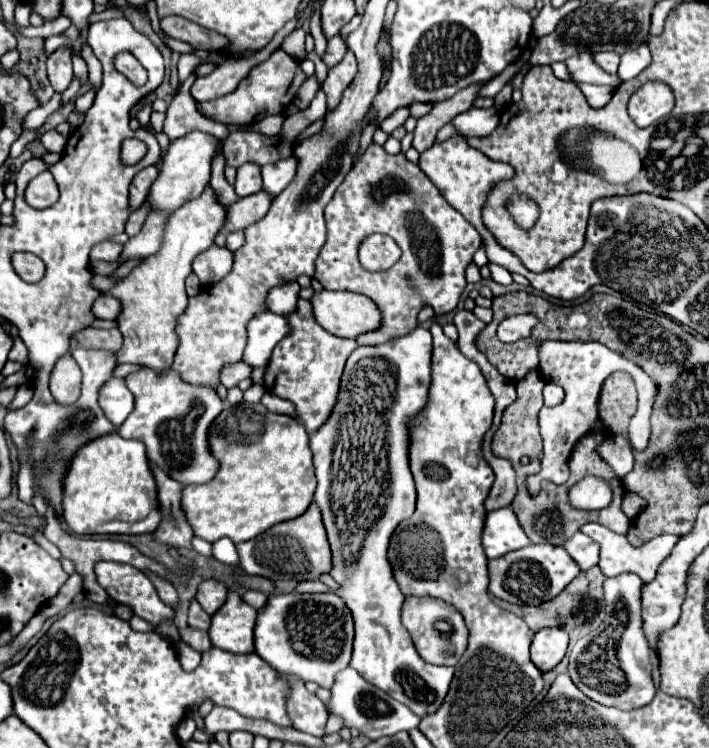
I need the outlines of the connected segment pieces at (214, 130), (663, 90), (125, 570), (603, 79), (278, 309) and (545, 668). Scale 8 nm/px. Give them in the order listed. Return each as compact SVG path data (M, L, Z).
M192 73L183 82L183 88L179 90L179 94L173 98L173 102L167 108L167 120L164 122L162 131L169 136L169 140L173 140L173 138L181 138L181 136L189 134L197 128L205 128L205 132L209 132L209 134L217 136L221 142L225 142L225 138L229 134L227 125L203 118L195 108L190 88L196 79L197 76Z
M647 82L629 100L629 116L639 128L665 123L675 105L673 92L659 82Z
M99 562L99 566L95 566L95 576L97 576L97 582L105 588L105 592L113 600L117 600L119 604L131 606L135 616L147 620L153 628L159 628L161 622L167 622L167 620L175 618L173 608L169 608L167 604L161 602L161 598L157 596L155 586L151 584L151 580L141 570L137 570L129 564L119 564L119 562Z
M577 54L573 58L569 58L567 62L567 70L571 74L573 82L587 82L587 84L607 84L611 88L617 88L621 84L621 78L617 74L607 74L605 70L601 70L593 60L591 54Z
M289 282L289 284L281 284L277 288L271 288L267 294L267 308L275 314L287 314L295 310L295 302L299 298L299 284L297 282Z
M557 628L539 630L531 642L531 662L541 672L551 672L563 660L567 642L569 638L565 630L557 630Z

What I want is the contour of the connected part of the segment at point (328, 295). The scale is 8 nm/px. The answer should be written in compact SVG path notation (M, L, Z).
M321 290L311 298L317 324L341 338L355 338L375 330L381 322L379 308L363 294Z

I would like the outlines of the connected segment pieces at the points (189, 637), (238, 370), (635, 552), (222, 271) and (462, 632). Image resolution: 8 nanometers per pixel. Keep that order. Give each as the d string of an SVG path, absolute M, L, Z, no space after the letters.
M185 628L183 632L179 632L179 636L181 636L185 642L189 642L195 650L199 650L199 652L205 652L205 650L211 648L211 642L209 642L209 638L207 638L207 632L199 632L199 630Z
M239 360L239 362L233 362L233 364L225 364L223 370L221 370L221 378L219 380L221 380L221 384L225 388L233 388L243 378L251 378L251 374L253 374L253 368L249 368L249 364L245 366L245 362Z
M586 523L581 528L580 531L591 538L601 546L601 554L599 554L599 568L605 576L619 576L623 572L633 572L637 574L643 582L651 582L655 578L655 572L657 572L657 566L659 562L665 560L665 556L669 556L669 552L673 550L673 546L677 544L677 536L673 534L665 534L665 536L657 536L653 540L649 540L647 544L639 546L639 548L633 548L627 538L622 535L618 535L608 528L597 524L597 523Z
M213 246L193 260L193 272L197 274L203 286L213 286L221 282L221 278L225 278L231 270L233 270L233 252L227 248Z
M407 598L401 610L401 620L413 638L419 656L429 664L455 666L467 646L467 626L461 614L437 598Z

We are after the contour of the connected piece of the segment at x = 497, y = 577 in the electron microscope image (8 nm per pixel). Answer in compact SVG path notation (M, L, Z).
M531 544L521 550L509 552L497 560L489 560L489 592L505 602L519 606L539 606L545 600L555 598L575 576L579 566L565 552L563 546Z

